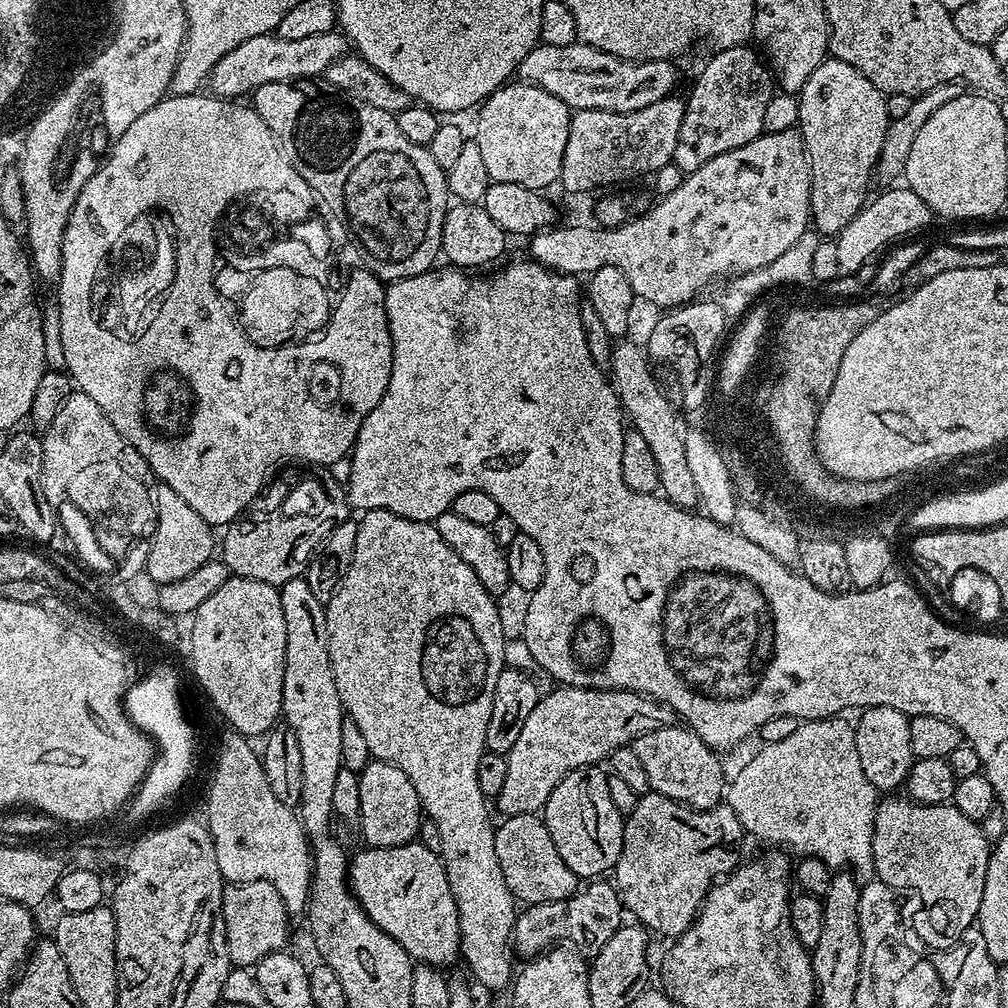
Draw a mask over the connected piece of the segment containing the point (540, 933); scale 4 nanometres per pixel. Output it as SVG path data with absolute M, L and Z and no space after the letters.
M596 878L585 883L582 890L577 890L572 896L567 896L564 900L555 900L549 904L529 904L521 907L516 913L516 921L512 927L512 950L517 957L531 958L547 952L549 948L567 942L581 954L594 954L606 946L613 934L620 929L620 925L625 923L626 909L620 896L616 892L615 883L607 879Z

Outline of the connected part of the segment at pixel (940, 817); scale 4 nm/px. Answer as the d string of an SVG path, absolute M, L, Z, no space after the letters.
M888 794L877 803L872 835L875 875L893 890L909 888L920 895L928 911L924 924L932 928L924 936L926 943L944 946L959 941L977 923L990 842L982 834L979 823L966 818L950 802L917 804L903 799Z

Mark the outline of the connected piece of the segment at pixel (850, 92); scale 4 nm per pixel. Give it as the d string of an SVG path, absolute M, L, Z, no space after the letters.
M825 58L818 70L806 78L806 86L802 86L798 99L798 131L808 152L808 168L812 171L810 220L815 231L835 238L870 199L868 183L873 183L890 123L886 96L877 90L870 78L866 78L866 74L854 70L854 66Z

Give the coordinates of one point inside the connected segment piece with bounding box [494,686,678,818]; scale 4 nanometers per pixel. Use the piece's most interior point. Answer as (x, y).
(570, 728)

